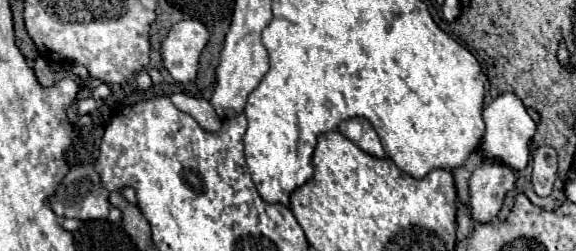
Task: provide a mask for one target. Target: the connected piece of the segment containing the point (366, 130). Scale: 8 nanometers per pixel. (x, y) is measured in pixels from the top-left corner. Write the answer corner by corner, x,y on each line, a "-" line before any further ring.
355,119
355,121
359,121
361,127
363,127
363,137
357,141
357,145
359,145
365,153
369,153
369,155
373,155
373,157
385,157
383,145
381,145
381,141
379,141
375,129
371,127
371,123
369,123
367,119

